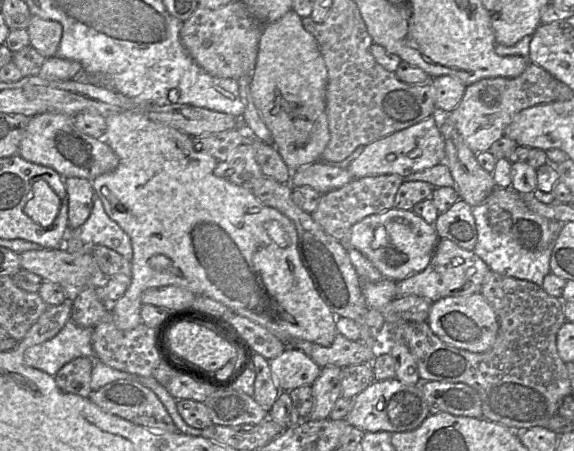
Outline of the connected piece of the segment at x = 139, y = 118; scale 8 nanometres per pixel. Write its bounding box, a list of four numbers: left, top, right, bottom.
[91,111,337,347]

